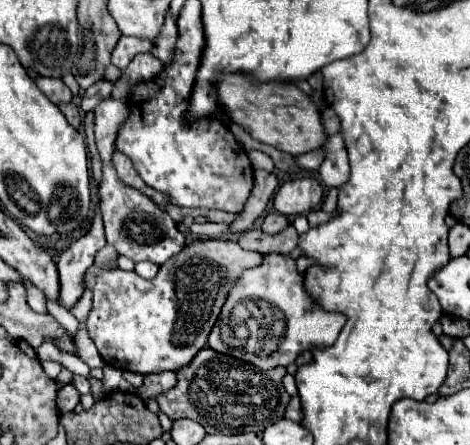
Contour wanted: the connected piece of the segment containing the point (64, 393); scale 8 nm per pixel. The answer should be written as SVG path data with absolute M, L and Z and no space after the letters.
M64 385L57 393L56 405L59 413L72 412L79 403L79 392L71 385Z

